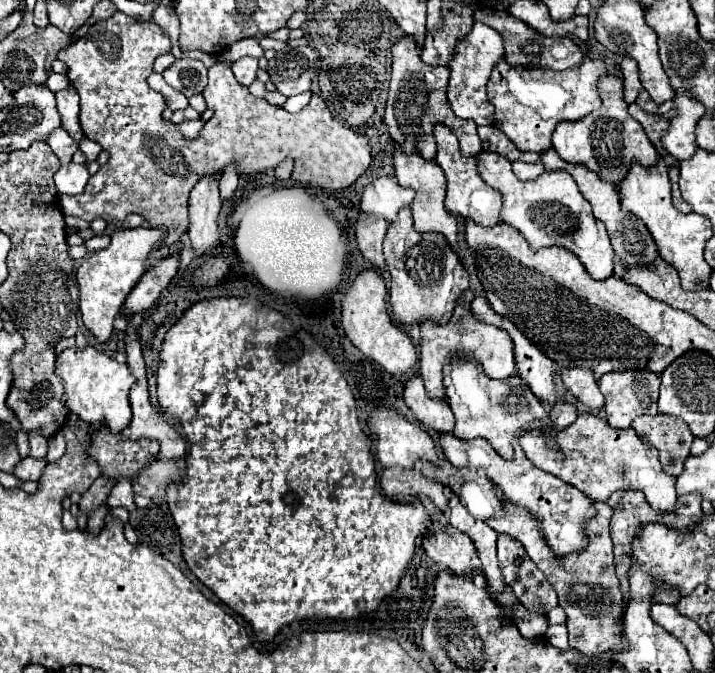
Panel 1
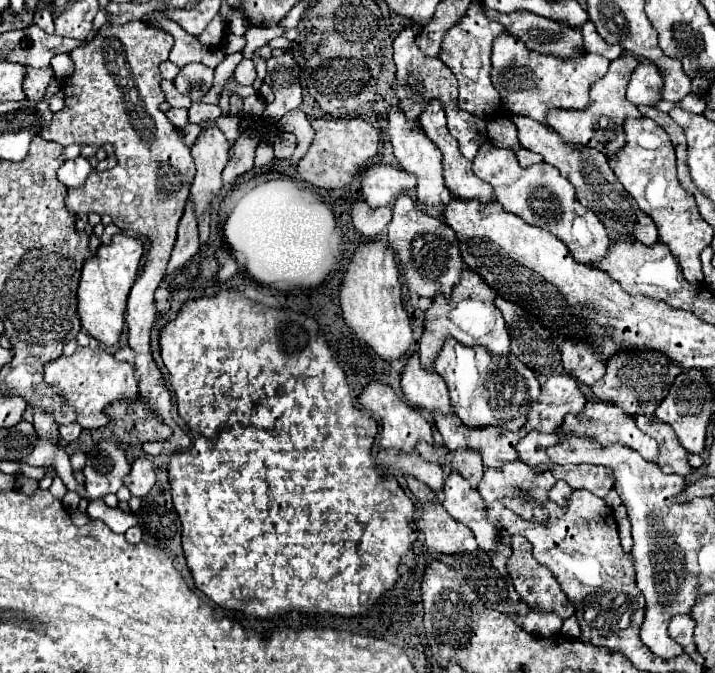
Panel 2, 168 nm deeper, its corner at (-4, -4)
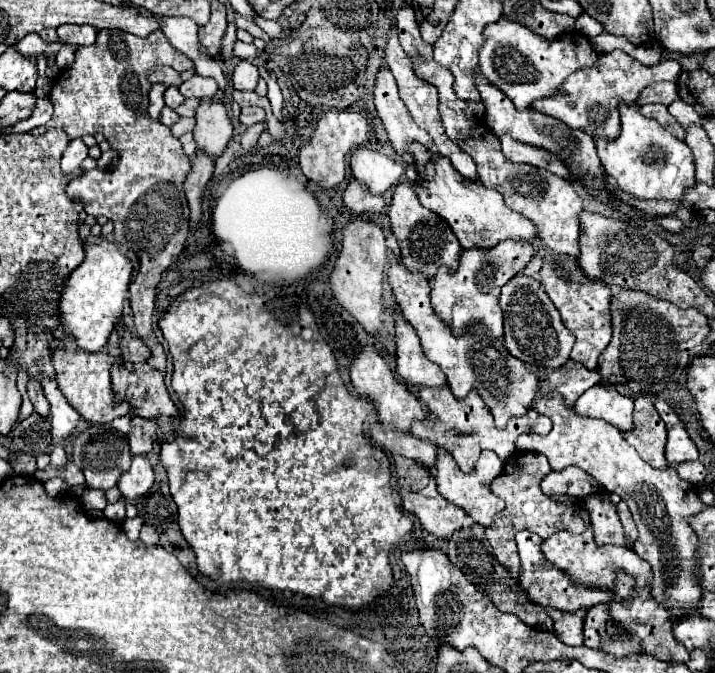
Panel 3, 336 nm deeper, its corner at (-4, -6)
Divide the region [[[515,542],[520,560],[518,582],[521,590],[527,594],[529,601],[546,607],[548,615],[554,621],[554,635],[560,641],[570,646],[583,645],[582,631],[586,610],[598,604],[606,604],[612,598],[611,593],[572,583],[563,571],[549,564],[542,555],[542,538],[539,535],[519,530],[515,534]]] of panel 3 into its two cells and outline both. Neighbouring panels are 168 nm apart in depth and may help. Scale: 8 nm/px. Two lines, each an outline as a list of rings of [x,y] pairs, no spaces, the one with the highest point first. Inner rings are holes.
[[[519,530],[515,534],[515,542],[520,560],[520,571],[518,573],[519,586],[521,586],[521,590],[527,594],[528,600],[532,603],[546,608],[558,609],[562,613],[572,614],[581,609],[587,610],[598,604],[606,604],[606,602],[611,600],[611,593],[591,589],[591,587],[575,585],[563,571],[549,564],[549,561],[542,555],[542,538],[539,538],[539,535],[527,530]]]
[[[546,608],[548,615],[554,621],[554,635],[570,646],[583,645],[583,624],[586,609],[577,612],[562,613],[558,609]]]

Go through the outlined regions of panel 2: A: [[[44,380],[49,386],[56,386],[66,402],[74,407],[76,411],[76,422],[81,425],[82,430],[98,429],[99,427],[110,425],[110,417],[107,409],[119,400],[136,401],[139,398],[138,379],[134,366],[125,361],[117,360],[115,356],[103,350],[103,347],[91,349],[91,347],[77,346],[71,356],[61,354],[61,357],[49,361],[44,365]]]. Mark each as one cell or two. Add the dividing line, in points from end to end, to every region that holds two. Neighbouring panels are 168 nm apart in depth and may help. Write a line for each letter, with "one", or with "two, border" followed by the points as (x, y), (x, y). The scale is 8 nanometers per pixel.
A: one

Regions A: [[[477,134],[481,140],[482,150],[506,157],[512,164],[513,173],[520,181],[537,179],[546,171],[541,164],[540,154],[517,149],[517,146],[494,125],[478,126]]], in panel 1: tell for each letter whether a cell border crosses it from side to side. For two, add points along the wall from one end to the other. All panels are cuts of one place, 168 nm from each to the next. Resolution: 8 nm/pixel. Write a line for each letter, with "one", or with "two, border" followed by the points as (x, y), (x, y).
A: two, border (540, 162), (531, 163), (516, 160), (511, 163)

